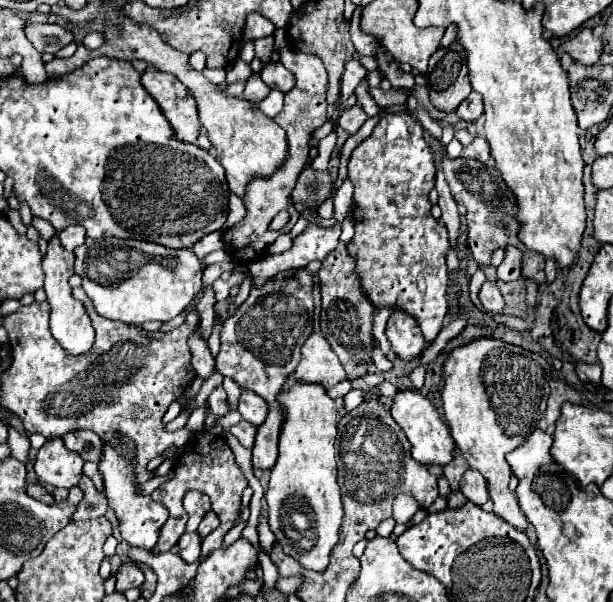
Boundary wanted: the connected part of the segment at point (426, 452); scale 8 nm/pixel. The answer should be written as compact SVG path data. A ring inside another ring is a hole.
M398 391L394 395L394 405L390 409L392 419L402 427L402 431L406 433L408 441L410 441L410 453L416 461L424 463L424 465L446 465L452 461L452 451L454 451L454 441L450 437L448 427L442 423L434 403L420 395L418 391Z

